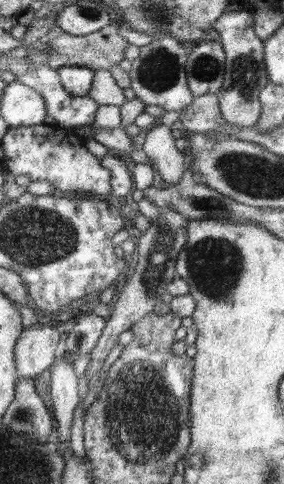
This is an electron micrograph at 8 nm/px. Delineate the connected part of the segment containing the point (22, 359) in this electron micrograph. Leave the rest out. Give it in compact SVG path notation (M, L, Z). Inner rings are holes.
M38 324L30 328L23 329L22 338L16 348L16 368L18 368L19 379L30 379L38 374L42 374L46 368L52 366L56 359L56 348L60 342L60 332L54 330L55 324Z

